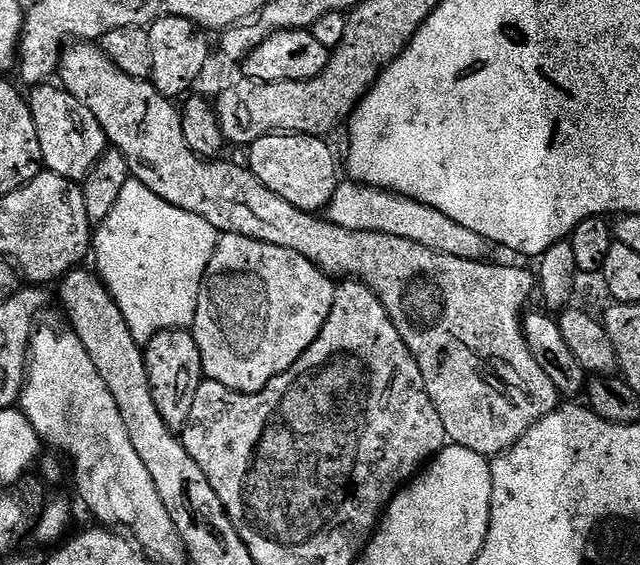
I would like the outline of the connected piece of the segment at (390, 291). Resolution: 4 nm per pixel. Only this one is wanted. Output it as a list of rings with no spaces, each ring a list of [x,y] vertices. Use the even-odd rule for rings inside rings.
[[[68,44],[59,59],[57,81],[69,95],[73,95],[73,99],[77,99],[85,107],[89,107],[89,111],[93,111],[97,123],[101,123],[101,127],[105,131],[108,142],[114,149],[121,151],[121,155],[129,163],[132,178],[145,183],[145,187],[149,187],[149,191],[153,191],[153,195],[165,199],[165,203],[169,203],[173,207],[181,207],[181,211],[201,215],[201,219],[205,219],[211,224],[220,235],[224,233],[245,235],[245,239],[257,239],[261,243],[273,243],[277,247],[285,247],[285,251],[297,251],[297,255],[305,255],[305,259],[309,259],[309,263],[316,265],[322,273],[326,273],[332,279],[354,279],[369,286],[377,295],[377,299],[381,299],[385,311],[389,311],[389,319],[393,323],[393,327],[397,327],[401,339],[405,339],[405,347],[409,347],[413,359],[417,359],[417,367],[421,367],[421,375],[425,379],[425,391],[429,391],[429,399],[433,399],[433,407],[437,407],[437,415],[441,415],[441,423],[445,423],[447,440],[450,444],[469,447],[469,451],[477,451],[477,455],[494,459],[504,453],[506,449],[514,447],[521,439],[521,435],[525,435],[525,431],[529,431],[531,425],[536,425],[541,419],[545,419],[545,415],[549,415],[554,409],[559,408],[561,394],[557,391],[557,387],[553,387],[552,381],[545,376],[545,371],[541,371],[541,367],[535,365],[533,355],[529,355],[529,347],[525,343],[523,334],[522,316],[528,308],[527,300],[530,299],[531,292],[534,294],[537,289],[537,277],[532,270],[530,273],[529,270],[522,269],[519,265],[491,265],[492,263],[487,261],[470,261],[469,259],[457,259],[457,255],[441,255],[441,251],[429,251],[429,247],[421,247],[421,243],[413,243],[410,239],[397,239],[397,235],[385,235],[373,231],[349,231],[345,227],[337,227],[324,216],[306,213],[293,207],[293,203],[281,199],[281,195],[273,195],[273,191],[269,191],[269,187],[265,187],[265,183],[261,183],[261,179],[257,179],[257,175],[253,175],[253,171],[246,164],[234,165],[231,161],[223,161],[224,159],[204,159],[198,157],[193,151],[189,151],[189,143],[185,143],[183,134],[183,118],[176,102],[157,92],[150,80],[125,75],[125,71],[117,68],[104,55],[98,44]]]

